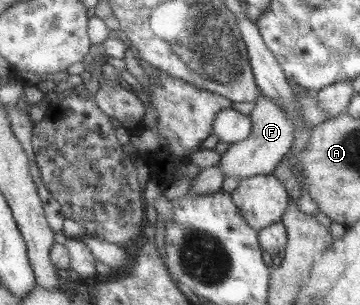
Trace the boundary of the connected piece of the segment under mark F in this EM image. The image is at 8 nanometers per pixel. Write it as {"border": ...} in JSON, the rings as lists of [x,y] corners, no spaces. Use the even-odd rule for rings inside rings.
{"border":[[[260,94],[255,98],[255,101],[252,111],[249,112],[249,120],[251,121],[249,136],[244,140],[230,144],[228,149],[220,155],[220,162],[216,165],[224,173],[225,178],[235,176],[242,180],[251,176],[272,173],[284,154],[290,152],[291,143],[295,136],[293,122],[287,118],[284,111],[280,111],[278,105],[272,103],[272,99]]]}

